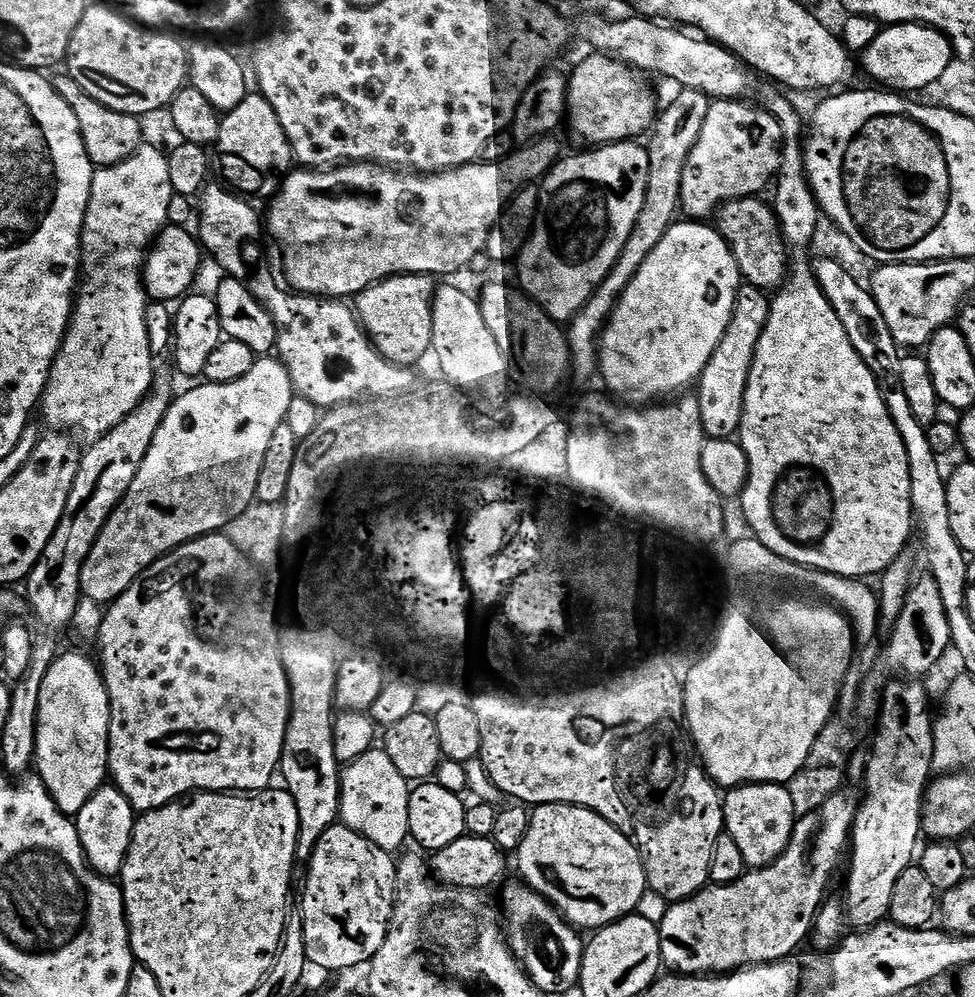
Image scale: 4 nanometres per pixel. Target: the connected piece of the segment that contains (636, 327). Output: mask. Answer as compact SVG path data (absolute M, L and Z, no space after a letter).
M673 223L642 262L617 301L610 323L599 337L599 379L604 379L609 388L607 391L617 401L628 406L648 406L661 398L672 398L691 389L688 387L699 381L714 350L718 350L718 342L722 342L722 334L726 334L726 326L730 326L736 293L742 283L732 247L715 227L707 228L707 223L683 223Z

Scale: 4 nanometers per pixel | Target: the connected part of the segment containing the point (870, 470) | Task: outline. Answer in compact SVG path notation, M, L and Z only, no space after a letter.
M807 274L807 276L791 277L793 288L785 287L783 290L775 293L772 300L772 313L768 319L768 324L764 327L764 333L762 338L758 342L758 350L754 354L754 362L752 363L752 369L750 370L750 378L748 379L748 385L746 386L746 398L744 399L744 413L742 414L742 422L740 423L740 430L738 433L738 442L744 447L744 453L748 459L748 481L751 483L751 487L748 488L747 504L748 516L752 519L752 524L756 525L757 532L760 532L760 536L764 537L762 542L763 546L770 550L781 552L781 561L788 562L793 560L796 564L805 564L805 569L815 570L817 572L827 572L838 576L849 577L867 577L867 576L880 576L885 573L900 554L908 548L908 535L913 535L914 532L914 513L912 510L912 483L910 482L910 466L908 465L908 455L906 454L906 446L902 442L902 434L898 434L898 426L894 426L894 422L890 418L890 410L886 410L886 402L882 398L880 393L880 387L878 382L874 378L874 374L870 370L870 366L863 358L858 354L858 350L851 345L850 338L847 336L846 330L843 328L842 322L838 320L837 314L831 308L830 302L823 294L823 290L820 289L817 280L814 275Z

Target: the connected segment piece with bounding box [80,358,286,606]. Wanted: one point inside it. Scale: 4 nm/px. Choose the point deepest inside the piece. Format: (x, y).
(201, 471)

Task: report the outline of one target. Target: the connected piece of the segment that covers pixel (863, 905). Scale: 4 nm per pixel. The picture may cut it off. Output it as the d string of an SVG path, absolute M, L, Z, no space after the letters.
M896 678L883 689L880 721L876 724L876 737L872 740L872 757L864 772L868 786L868 801L859 805L856 823L850 837L850 863L848 868L847 923L856 930L867 930L889 919L890 898L894 898L894 885L907 868L913 867L918 856L916 843L922 840L924 797L933 779L934 712L928 709L928 692L916 678Z

